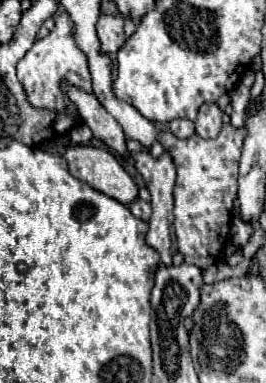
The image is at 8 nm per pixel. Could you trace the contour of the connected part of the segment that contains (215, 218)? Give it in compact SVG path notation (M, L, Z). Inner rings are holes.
M231 123L223 125L221 133L215 139L203 139L197 133L189 139L177 139L171 131L159 133L159 143L171 155L177 167L177 183L175 183L175 233L179 253L185 257L185 263L197 265L199 269L207 269L215 261L221 259L225 245L229 243L229 219L231 207L237 197L237 171L243 139L247 137L247 127L233 127Z

